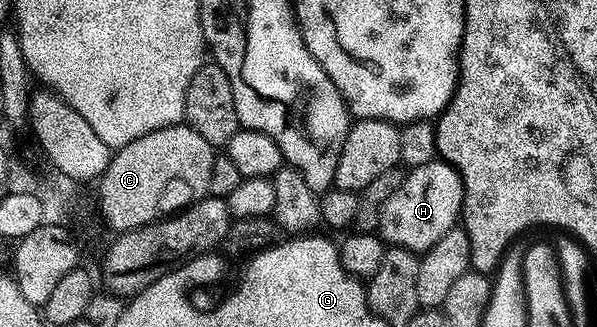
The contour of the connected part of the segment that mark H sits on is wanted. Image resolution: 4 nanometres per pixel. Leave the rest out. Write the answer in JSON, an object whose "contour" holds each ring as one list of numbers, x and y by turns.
{"contour":[[430,159,422,165,414,165,406,172,399,191,395,191,383,205,379,236,398,249,410,249,418,255,426,253,458,224,462,203,461,176,448,161]]}

